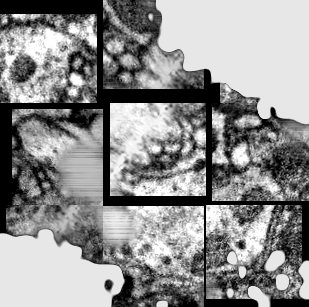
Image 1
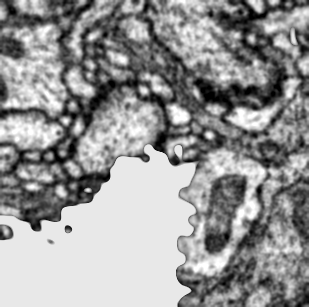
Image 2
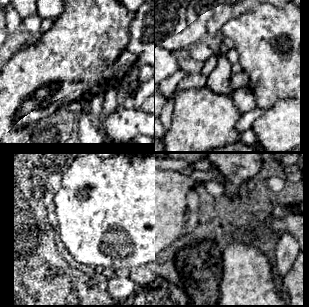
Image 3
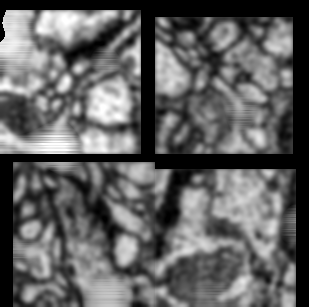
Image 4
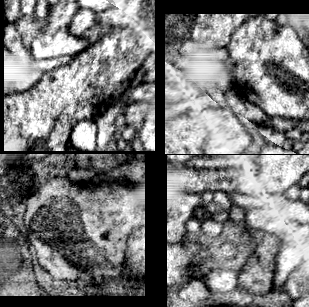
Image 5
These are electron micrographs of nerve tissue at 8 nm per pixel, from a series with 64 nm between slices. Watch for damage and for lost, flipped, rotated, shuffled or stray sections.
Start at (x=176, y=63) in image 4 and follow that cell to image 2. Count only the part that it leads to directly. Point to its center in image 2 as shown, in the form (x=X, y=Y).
(x=32, y=130)

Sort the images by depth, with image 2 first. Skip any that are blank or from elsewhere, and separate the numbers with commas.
2, 3, 1, 5, 4

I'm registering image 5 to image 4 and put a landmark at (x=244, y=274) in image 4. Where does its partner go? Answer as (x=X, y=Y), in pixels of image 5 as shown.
(x=67, y=270)

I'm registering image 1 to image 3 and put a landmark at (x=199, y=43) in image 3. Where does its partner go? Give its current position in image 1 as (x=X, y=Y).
(x=114, y=32)

